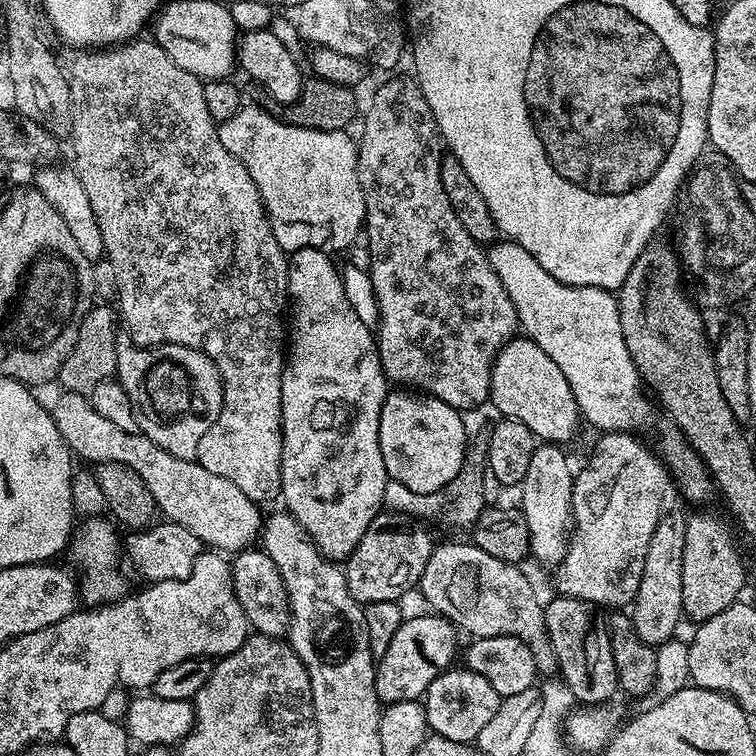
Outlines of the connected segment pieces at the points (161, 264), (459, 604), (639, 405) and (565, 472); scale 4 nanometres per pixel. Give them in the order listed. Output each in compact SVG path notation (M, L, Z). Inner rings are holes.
M137 38L128 41L126 44L119 46L109 46L103 50L84 50L79 53L80 56L72 64L72 72L67 73L68 85L70 86L70 102L72 103L72 126L70 129L70 141L72 140L72 152L76 155L76 164L74 170L78 174L78 178L82 182L82 186L86 190L86 198L90 198L90 207L94 210L94 218L98 218L98 230L102 230L102 242L104 243L104 253L106 260L112 263L112 272L116 275L116 292L120 295L120 308L118 307L118 316L126 327L126 335L130 337L138 346L143 348L156 348L160 344L177 344L178 346L190 346L199 352L205 352L214 366L220 371L221 382L224 385L224 404L221 406L221 412L217 416L217 420L210 426L210 430L206 430L206 435L202 437L202 442L198 442L198 454L195 461L202 466L206 466L206 470L210 473L226 478L229 482L234 482L239 490L248 498L255 502L263 502L262 500L277 499L280 496L280 483L282 482L282 442L284 435L282 434L282 426L280 425L280 411L282 410L282 374L286 363L286 305L288 299L288 256L280 249L278 242L272 233L272 227L268 221L268 214L264 211L264 203L258 194L258 186L254 186L254 178L250 178L250 174L246 170L246 166L242 166L242 162L238 162L238 158L234 158L234 154L230 154L230 150L226 150L226 146L222 146L222 138L220 137L220 129L215 120L210 118L210 110L206 110L206 98L204 97L204 84L194 74L190 74L186 70L182 70L182 66L178 66L178 62L174 62L174 58L170 58L170 54L166 54L166 50L162 50L162 46L156 44L155 39Z
M471 542L444 544L441 548L440 545L433 547L418 587L430 602L433 613L451 620L457 629L464 631L465 628L469 637L518 638L530 646L537 673L552 674L557 671L556 655L546 630L544 604L536 597L536 588L522 569L486 554L486 550Z
M507 238L493 243L487 249L487 254L490 266L494 266L494 274L498 274L502 286L506 286L506 294L510 294L510 302L514 302L523 335L542 346L558 370L562 370L566 382L570 382L570 390L578 402L581 417L600 428L601 433L635 433L640 430L636 428L642 427L648 420L648 400L640 393L640 372L636 369L630 350L626 350L626 338L622 338L622 322L616 296L606 288L570 286L566 282L558 282L554 274L546 274L546 270L538 266L538 258L534 258L530 250L522 250L522 246Z
M537 443L534 458L530 458L530 470L518 485L518 507L530 526L530 556L540 564L555 566L566 554L572 531L572 481L574 468L568 465L568 456L559 444Z

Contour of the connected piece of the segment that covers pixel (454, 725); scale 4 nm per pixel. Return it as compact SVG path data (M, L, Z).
M453 666L447 672L440 672L434 682L430 682L428 691L422 697L426 708L429 729L442 738L450 738L450 742L472 744L482 734L482 729L490 723L490 718L498 714L501 697L482 678L482 674L474 674L467 666Z

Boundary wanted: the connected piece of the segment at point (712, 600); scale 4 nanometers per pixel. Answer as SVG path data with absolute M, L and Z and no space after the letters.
M693 511L686 526L685 550L682 553L683 615L693 622L714 618L741 599L740 591L748 580L744 560L736 549L736 540L716 512Z

